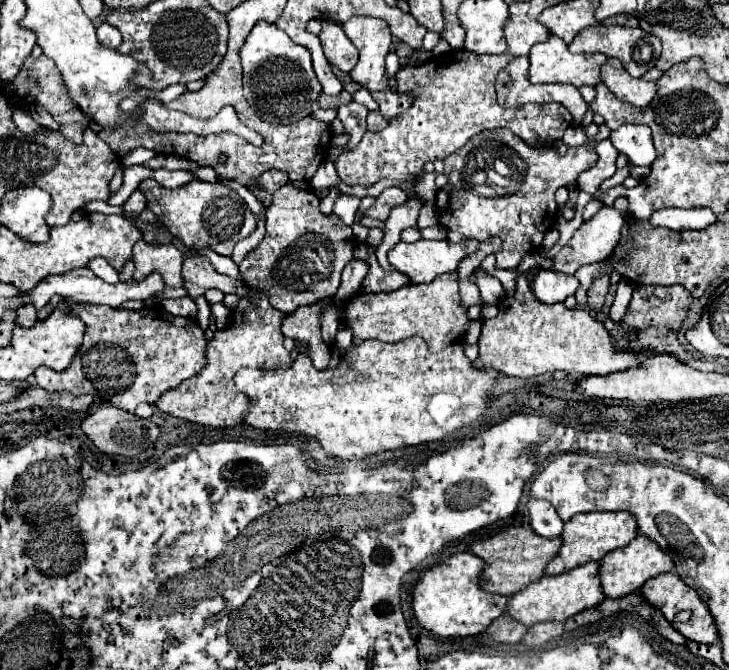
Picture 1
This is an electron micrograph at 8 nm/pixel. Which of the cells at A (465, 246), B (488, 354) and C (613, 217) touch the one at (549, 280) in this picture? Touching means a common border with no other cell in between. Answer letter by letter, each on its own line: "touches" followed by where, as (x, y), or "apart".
A: apart
B: touches (537, 298)
C: touches (562, 272)

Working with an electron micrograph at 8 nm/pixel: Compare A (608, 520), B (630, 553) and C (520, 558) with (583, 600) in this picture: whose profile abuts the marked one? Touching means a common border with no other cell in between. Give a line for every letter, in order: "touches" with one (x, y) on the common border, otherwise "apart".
A: touches (572, 568)
B: touches (600, 581)
C: touches (526, 586)

